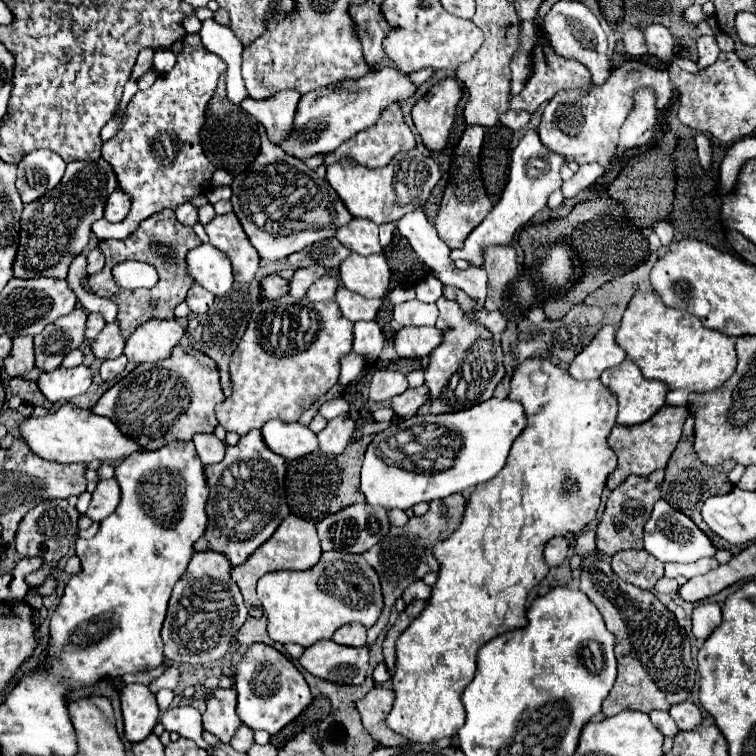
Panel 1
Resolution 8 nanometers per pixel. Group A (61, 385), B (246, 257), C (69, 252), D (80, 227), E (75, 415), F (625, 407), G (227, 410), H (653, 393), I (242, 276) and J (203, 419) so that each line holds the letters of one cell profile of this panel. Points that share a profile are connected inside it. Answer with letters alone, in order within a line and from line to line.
A
B I
C D
E
F H
G
J

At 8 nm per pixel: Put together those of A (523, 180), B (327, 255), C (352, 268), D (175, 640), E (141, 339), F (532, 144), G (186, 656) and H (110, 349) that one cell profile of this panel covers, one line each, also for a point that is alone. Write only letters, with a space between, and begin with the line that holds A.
A F
B
C
D G
E
H

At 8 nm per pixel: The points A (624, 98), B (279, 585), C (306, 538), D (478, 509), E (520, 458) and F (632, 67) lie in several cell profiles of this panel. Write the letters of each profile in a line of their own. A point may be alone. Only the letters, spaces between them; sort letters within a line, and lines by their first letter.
A F
B
C
D E

